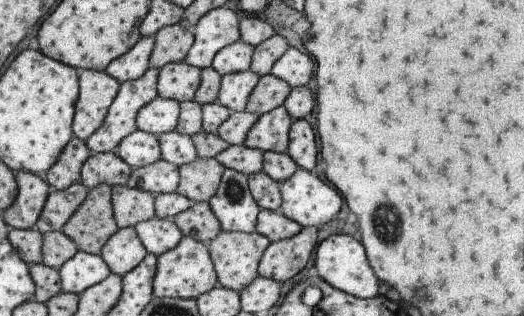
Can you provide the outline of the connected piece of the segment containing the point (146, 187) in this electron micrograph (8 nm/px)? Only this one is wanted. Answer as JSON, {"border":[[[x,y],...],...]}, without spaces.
{"border":[[[160,158],[147,166],[132,169],[126,184],[129,188],[141,189],[153,195],[175,193],[178,185],[178,167]]]}

